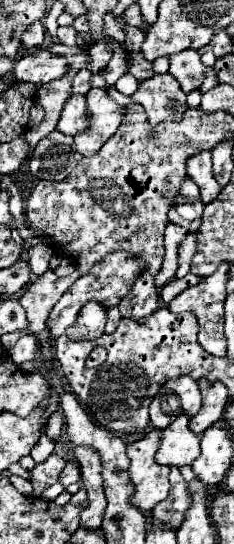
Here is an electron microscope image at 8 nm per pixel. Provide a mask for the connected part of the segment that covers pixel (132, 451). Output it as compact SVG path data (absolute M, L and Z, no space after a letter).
M149 431L143 439L127 445L131 459L129 479L135 487L135 495L129 499L133 507L149 513L159 501L169 495L169 467L155 463L155 451L159 449L161 431Z

